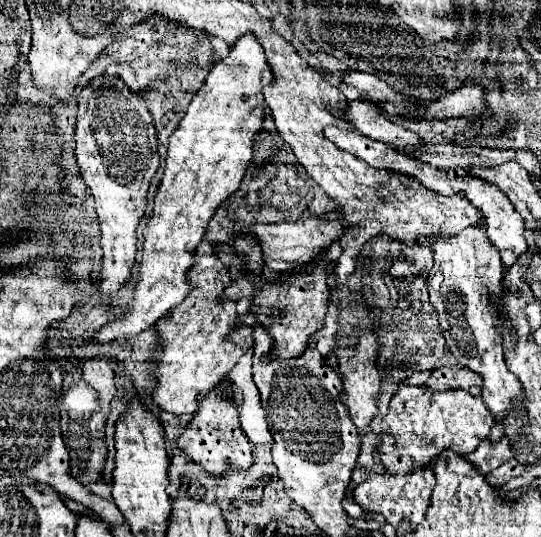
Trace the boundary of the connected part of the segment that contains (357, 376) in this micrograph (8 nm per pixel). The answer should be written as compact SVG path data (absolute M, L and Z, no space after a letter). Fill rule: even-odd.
M362 331L360 335L360 345L358 347L346 347L346 349L336 349L334 355L338 357L338 365L340 365L340 373L344 373L342 383L344 383L344 395L342 395L342 403L348 407L352 421L356 423L358 431L364 435L368 433L368 425L372 421L372 417L376 415L376 399L378 399L378 391L380 391L380 377L374 365L374 357L378 355L378 339L374 335L374 331Z

